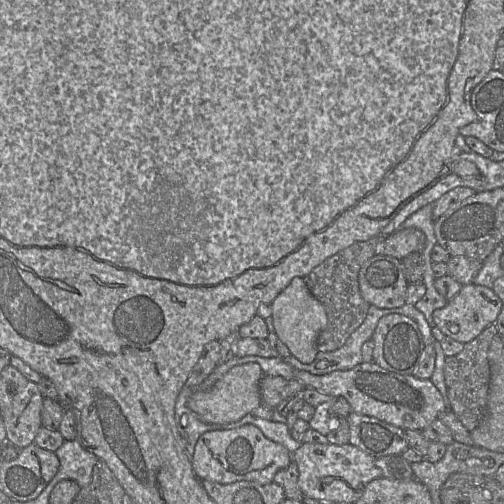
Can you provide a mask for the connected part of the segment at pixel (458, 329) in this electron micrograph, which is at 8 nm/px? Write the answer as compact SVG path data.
M473 283L462 285L461 290L447 305L433 312L433 321L440 331L463 344L476 338L487 326L495 324L502 309L502 301L492 288Z

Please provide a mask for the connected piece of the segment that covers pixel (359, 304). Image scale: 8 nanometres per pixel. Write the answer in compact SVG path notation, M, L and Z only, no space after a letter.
M377 237L354 243L324 260L303 278L311 294L325 307L328 318L326 327L317 338L318 351L339 349L365 320L370 304L361 295L358 277L362 265L376 255L376 245Z

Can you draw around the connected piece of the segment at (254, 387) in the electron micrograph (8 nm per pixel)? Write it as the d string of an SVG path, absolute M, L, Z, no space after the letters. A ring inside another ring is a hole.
M258 363L237 365L210 389L195 392L188 401L188 407L206 424L228 424L238 421L262 404L260 382L263 376Z

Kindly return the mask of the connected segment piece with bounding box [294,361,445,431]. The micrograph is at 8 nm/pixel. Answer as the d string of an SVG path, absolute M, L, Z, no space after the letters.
M373 361L325 375L313 375L307 371L294 369L294 375L306 388L313 388L331 397L344 397L351 411L375 417L403 430L422 431L445 411L443 397L430 379L391 372Z

